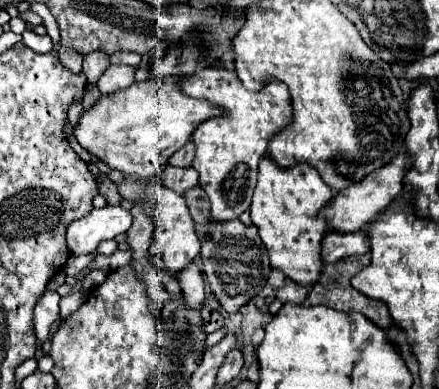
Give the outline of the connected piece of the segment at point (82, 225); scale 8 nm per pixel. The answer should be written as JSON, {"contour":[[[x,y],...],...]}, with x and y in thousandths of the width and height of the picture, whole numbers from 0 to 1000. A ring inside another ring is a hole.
{"contour":[[[239,530],[153,581],[153,643],[166,658],[216,648],[230,617],[262,612],[298,586],[298,545],[280,530]]]}

